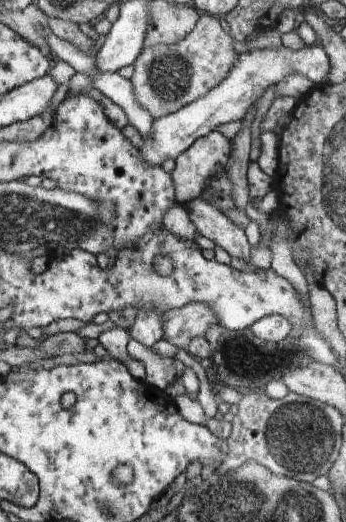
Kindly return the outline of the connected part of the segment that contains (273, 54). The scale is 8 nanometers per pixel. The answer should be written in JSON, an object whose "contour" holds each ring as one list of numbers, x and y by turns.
{"contour":[[281,45,273,49,255,49,243,53,240,59,236,59,236,65,228,73,228,77,220,81,216,88,192,101,190,105,185,105,170,115,156,118,150,127,150,135,143,139,140,155,148,165,162,167,164,161,175,160,180,153,186,151,196,140,210,133,218,125,230,121,242,121,270,85,276,85,294,73,321,85,322,79,329,71,330,60,322,46,304,46,300,50,293,50]]}

